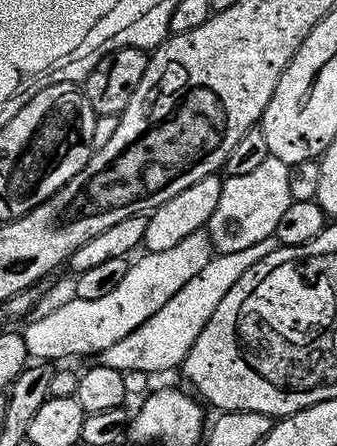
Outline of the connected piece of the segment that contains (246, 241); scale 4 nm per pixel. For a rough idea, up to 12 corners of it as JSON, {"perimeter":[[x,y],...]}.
{"perimeter":[[268,156],[223,179],[213,251],[272,236],[292,203],[290,166]]}

